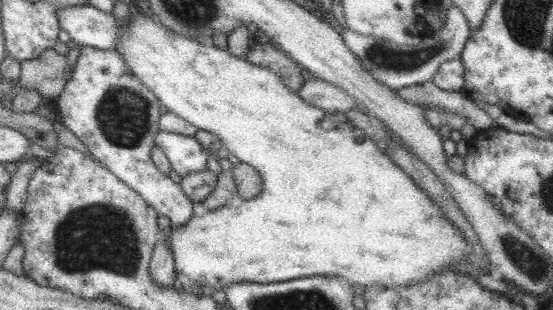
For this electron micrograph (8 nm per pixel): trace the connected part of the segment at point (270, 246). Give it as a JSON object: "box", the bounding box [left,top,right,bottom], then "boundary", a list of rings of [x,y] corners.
{"box":[114,16,468,291],"boundary":[[[129,16],[129,26],[119,26],[119,34],[114,49],[120,58],[124,59],[125,66],[130,73],[140,80],[140,83],[154,93],[160,104],[168,111],[183,118],[186,122],[196,126],[197,129],[206,130],[214,134],[226,148],[230,155],[233,155],[239,162],[244,162],[257,170],[263,180],[262,191],[247,201],[237,200],[229,205],[224,205],[214,209],[206,209],[201,215],[193,215],[184,222],[182,226],[170,227],[170,238],[168,238],[168,249],[172,251],[174,259],[174,272],[182,273],[190,279],[190,282],[197,283],[202,289],[210,288],[220,291],[224,287],[236,282],[256,282],[258,284],[268,284],[270,282],[285,282],[287,279],[312,276],[320,274],[332,274],[332,276],[342,276],[352,285],[368,287],[368,284],[380,284],[382,287],[406,287],[413,283],[420,283],[424,278],[430,278],[432,274],[438,274],[442,270],[448,270],[454,264],[466,262],[468,254],[468,243],[464,235],[460,234],[460,229],[456,229],[438,209],[438,205],[418,188],[410,177],[394,165],[385,152],[381,152],[376,144],[368,139],[364,131],[354,126],[344,112],[323,111],[318,107],[304,102],[290,88],[287,88],[277,78],[276,74],[266,68],[259,68],[250,65],[246,59],[232,56],[227,50],[220,50],[210,43],[196,42],[188,37],[173,34],[161,26],[150,17]]]}

